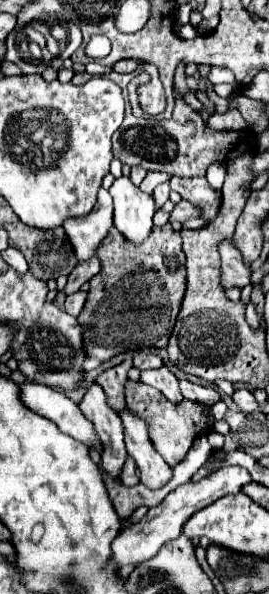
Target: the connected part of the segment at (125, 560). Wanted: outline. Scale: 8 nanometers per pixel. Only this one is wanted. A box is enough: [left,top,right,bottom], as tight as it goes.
[112,467,252,565]

